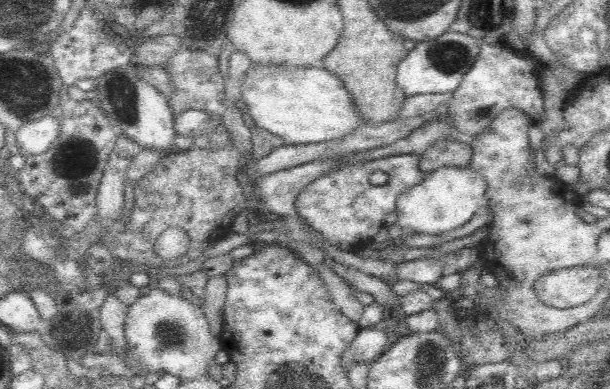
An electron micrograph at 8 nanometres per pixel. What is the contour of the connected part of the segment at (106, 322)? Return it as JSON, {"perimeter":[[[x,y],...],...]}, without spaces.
{"perimeter":[[[109,293],[104,303],[99,307],[99,320],[101,329],[108,334],[108,345],[121,347],[127,351],[127,340],[125,339],[124,324],[129,305]]]}

